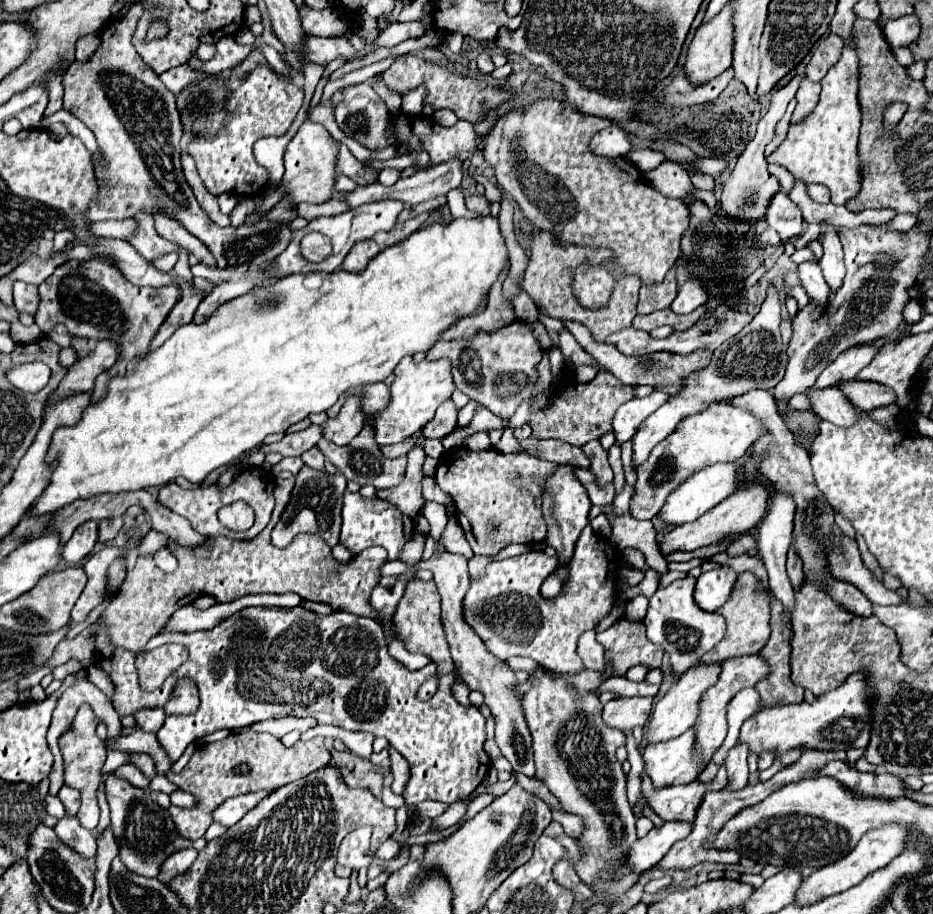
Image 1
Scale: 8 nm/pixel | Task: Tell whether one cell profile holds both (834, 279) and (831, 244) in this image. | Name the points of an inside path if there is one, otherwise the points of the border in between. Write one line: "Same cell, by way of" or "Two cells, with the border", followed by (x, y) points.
Same cell, by way of (832, 262)

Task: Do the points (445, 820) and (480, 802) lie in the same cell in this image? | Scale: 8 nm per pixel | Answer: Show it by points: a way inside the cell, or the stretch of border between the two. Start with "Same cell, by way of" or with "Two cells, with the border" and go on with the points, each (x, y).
Two cells, with the border (462, 822), (462, 819), (466, 814), (466, 809), (468, 809), (468, 805), (472, 803), (472, 800)

